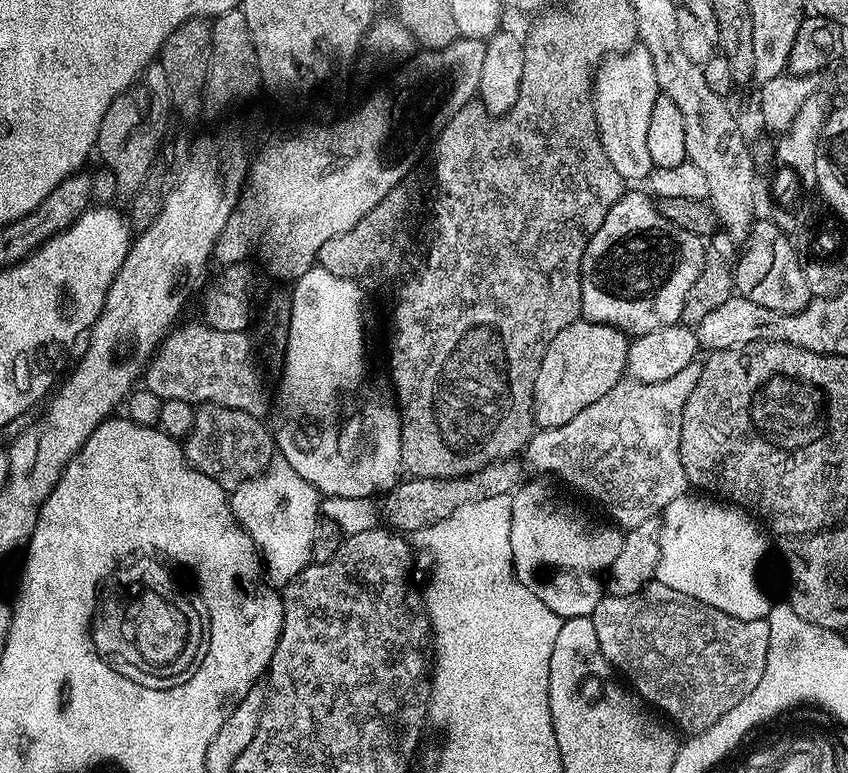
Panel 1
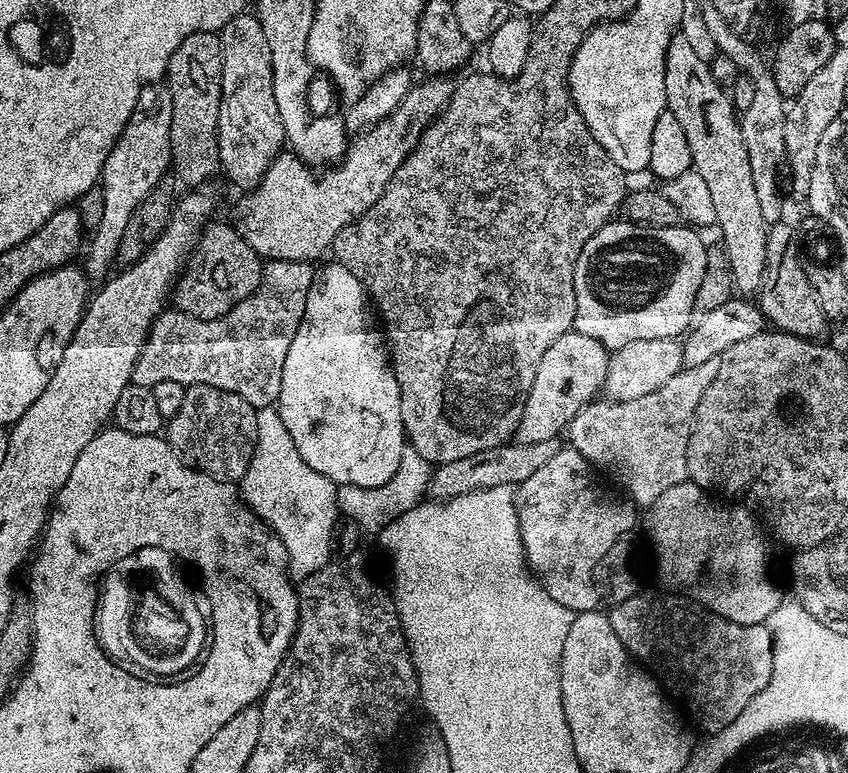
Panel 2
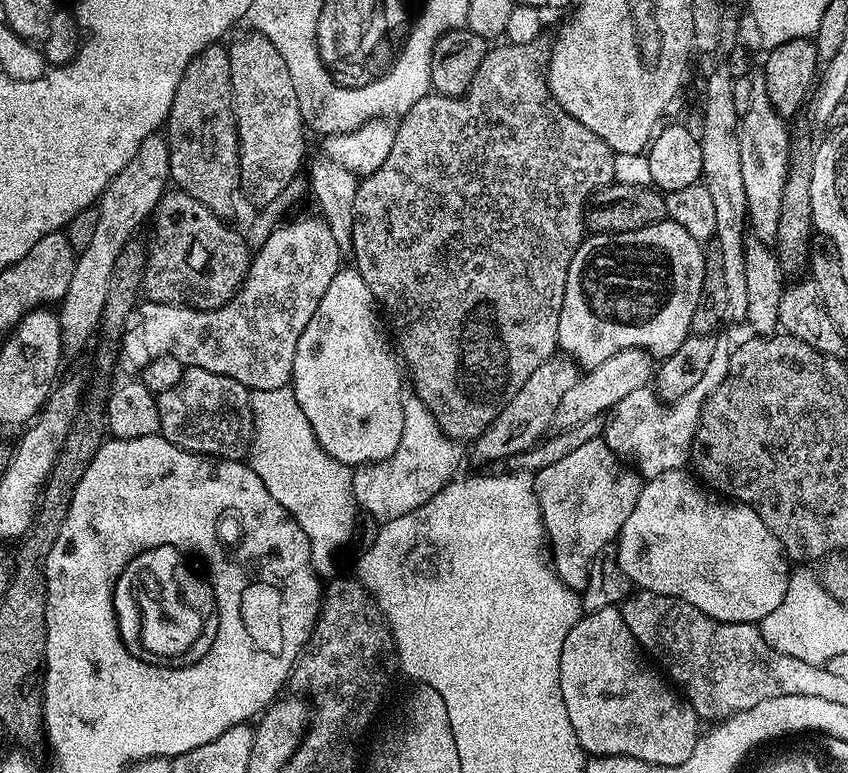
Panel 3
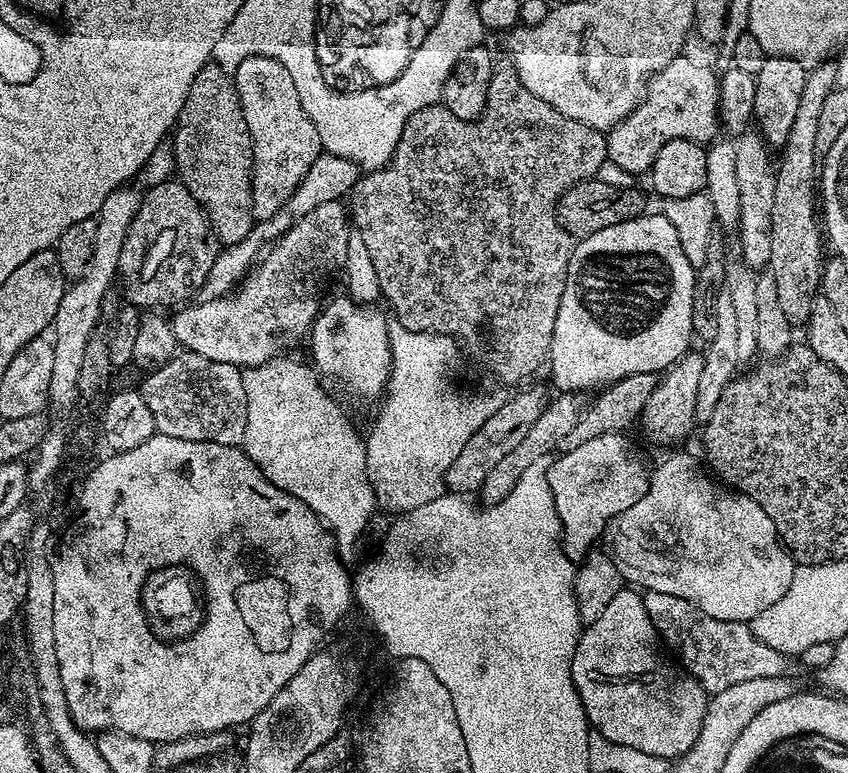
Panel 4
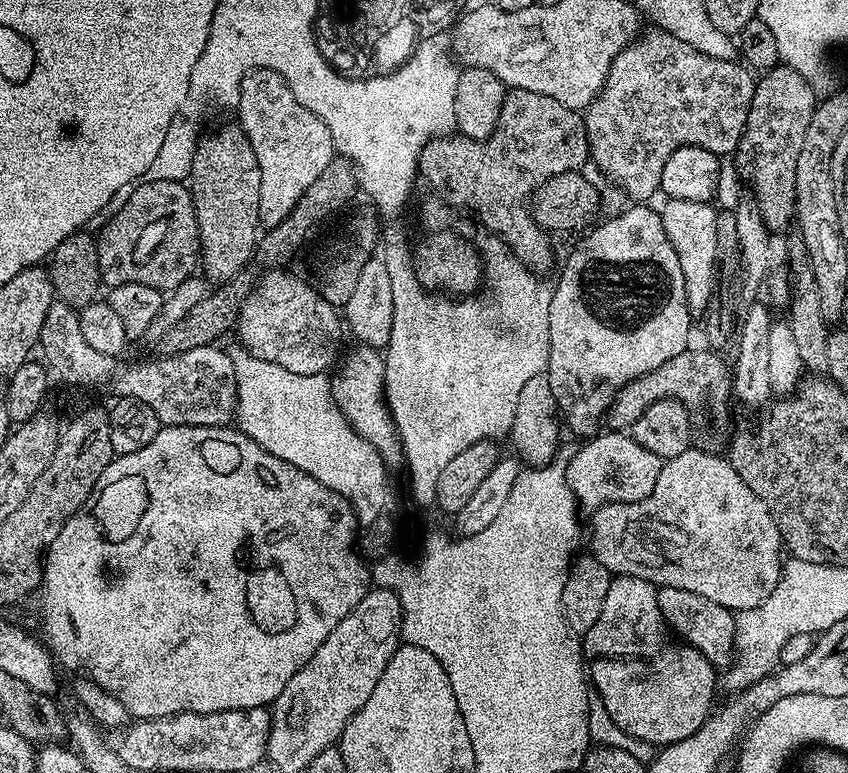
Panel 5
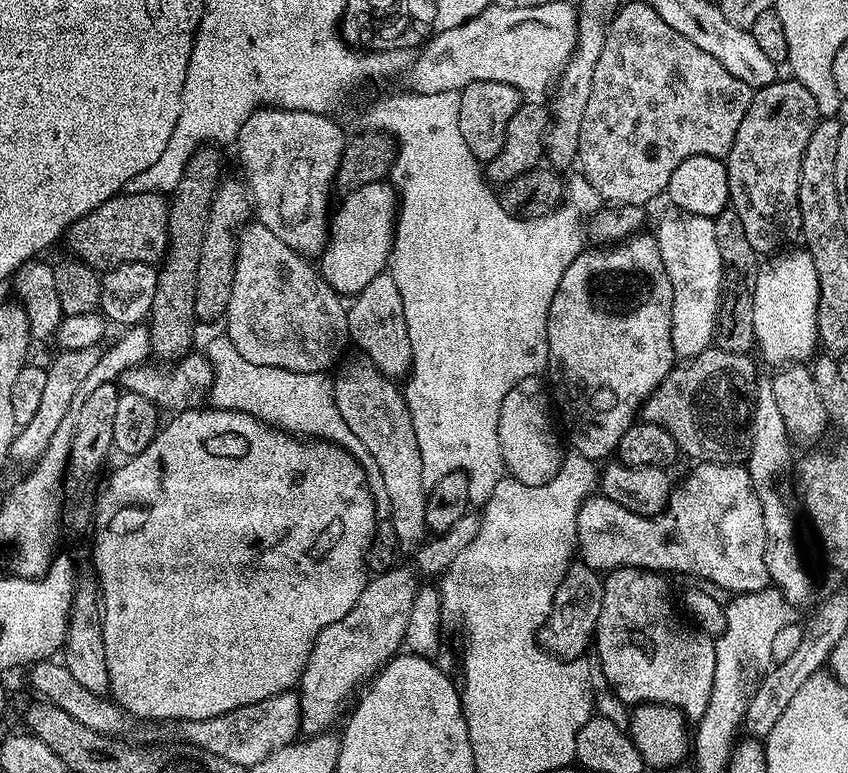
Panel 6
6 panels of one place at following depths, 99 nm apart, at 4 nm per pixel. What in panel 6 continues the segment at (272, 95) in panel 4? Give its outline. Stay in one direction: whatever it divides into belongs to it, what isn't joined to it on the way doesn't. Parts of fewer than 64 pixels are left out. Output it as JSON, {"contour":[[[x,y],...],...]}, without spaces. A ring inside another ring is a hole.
{"contour":[[[271,106],[256,108],[250,118],[246,118],[234,141],[234,148],[240,151],[240,164],[244,167],[242,176],[252,198],[255,219],[305,258],[319,257],[330,235],[328,195],[334,192],[334,177],[346,143],[343,130],[330,117],[322,112],[299,112]]]}

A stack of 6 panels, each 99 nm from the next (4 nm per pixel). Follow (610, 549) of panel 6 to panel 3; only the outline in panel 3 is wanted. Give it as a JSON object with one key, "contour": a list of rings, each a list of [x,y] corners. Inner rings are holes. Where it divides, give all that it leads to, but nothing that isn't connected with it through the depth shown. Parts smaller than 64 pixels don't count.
{"contour":[[[675,468],[666,474],[651,477],[641,487],[638,502],[634,502],[634,510],[630,510],[630,518],[626,518],[626,526],[622,526],[620,535],[615,541],[615,562],[624,571],[626,578],[631,580],[637,589],[662,594],[663,596],[673,596],[682,602],[690,602],[690,606],[702,610],[702,614],[706,614],[715,620],[730,622],[731,624],[756,624],[766,618],[772,610],[777,609],[782,603],[782,598],[786,596],[790,575],[790,561],[784,554],[784,548],[778,542],[778,538],[774,538],[774,534],[766,526],[766,522],[762,522],[762,518],[758,518],[751,508],[745,508],[739,502],[729,502],[727,499],[717,498],[715,495],[709,494],[695,475],[689,474],[687,476],[686,473],[687,471]]]}

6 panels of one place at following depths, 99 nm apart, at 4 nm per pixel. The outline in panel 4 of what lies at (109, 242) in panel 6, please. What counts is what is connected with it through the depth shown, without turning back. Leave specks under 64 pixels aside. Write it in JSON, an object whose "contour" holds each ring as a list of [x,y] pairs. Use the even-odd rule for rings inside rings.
{"contour":[[[169,178],[160,184],[151,185],[140,198],[138,214],[126,230],[126,242],[122,242],[119,279],[124,280],[127,303],[140,310],[166,310],[171,304],[184,306],[195,297],[199,288],[206,282],[210,268],[218,258],[222,245],[212,233],[203,208],[179,179]]]}

